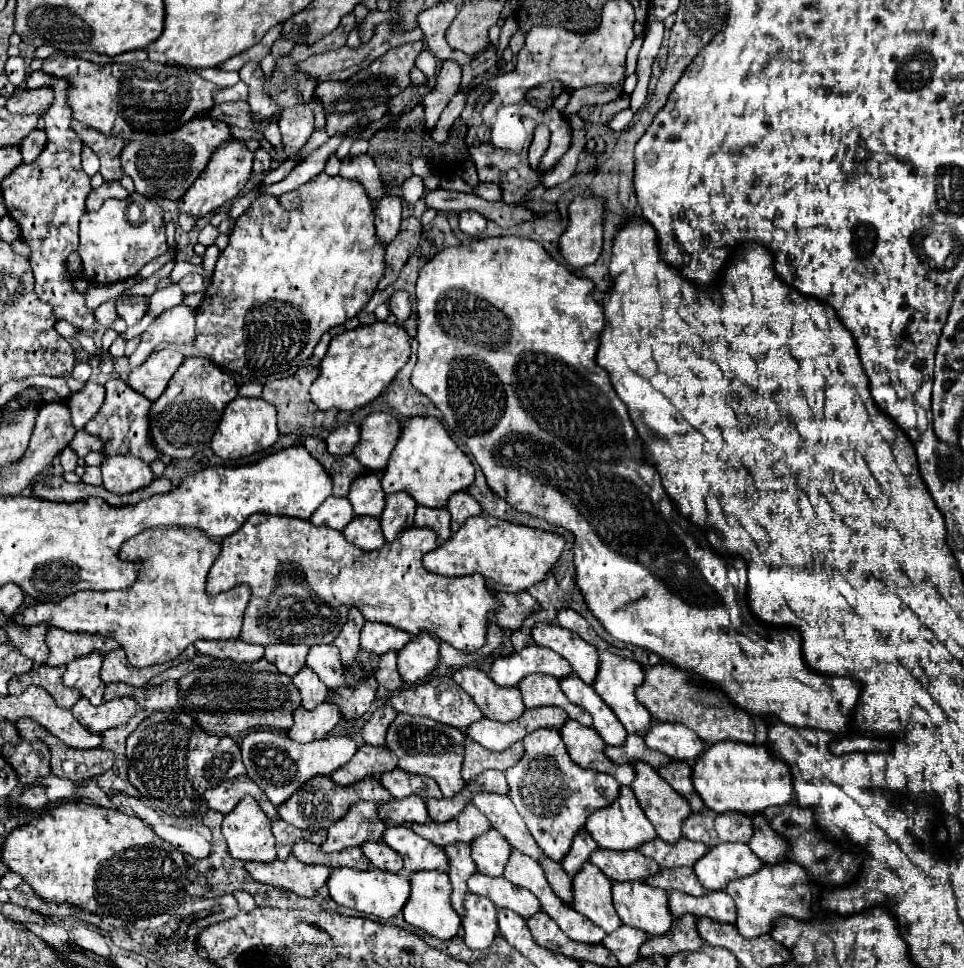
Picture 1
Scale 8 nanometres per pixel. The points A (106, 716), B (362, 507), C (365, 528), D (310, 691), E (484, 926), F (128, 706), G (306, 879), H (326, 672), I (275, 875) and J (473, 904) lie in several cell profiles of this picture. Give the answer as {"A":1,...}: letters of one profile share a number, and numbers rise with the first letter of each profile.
{"A":1,"B":2,"C":3,"D":4,"E":5,"F":1,"G":6,"H":7,"I":6,"J":5}

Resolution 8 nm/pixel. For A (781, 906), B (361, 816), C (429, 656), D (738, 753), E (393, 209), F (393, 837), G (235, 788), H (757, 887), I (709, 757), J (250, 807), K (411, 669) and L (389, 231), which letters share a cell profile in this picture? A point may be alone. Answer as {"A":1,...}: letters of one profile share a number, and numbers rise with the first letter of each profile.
{"A":1,"B":2,"C":3,"D":4,"E":5,"F":6,"G":7,"H":1,"I":4,"J":8,"K":3,"L":5}

